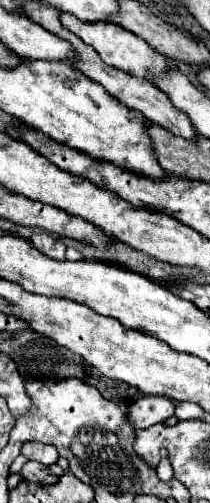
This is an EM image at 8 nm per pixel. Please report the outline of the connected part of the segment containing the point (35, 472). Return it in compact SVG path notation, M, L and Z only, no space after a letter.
M27 461L21 469L21 477L25 481L31 481L31 483L41 483L41 485L53 485L57 483L57 477L51 475L47 471L47 467L43 463L37 463L37 461Z

